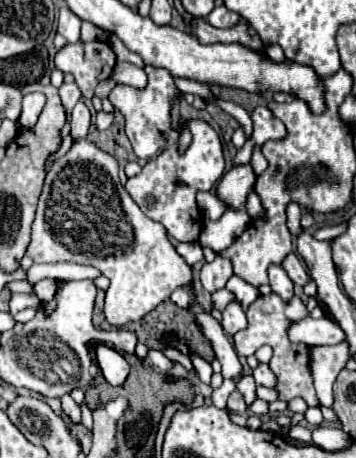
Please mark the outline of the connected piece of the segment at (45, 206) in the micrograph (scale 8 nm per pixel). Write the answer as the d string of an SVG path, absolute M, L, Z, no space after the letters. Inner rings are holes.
M91 141L75 143L65 157L61 157L45 177L43 193L39 197L37 217L33 221L31 243L27 255L35 263L59 263L71 261L81 265L91 265L109 277L111 285L105 292L104 315L115 327L121 327L129 321L141 319L145 313L155 309L160 302L169 299L173 289L193 283L191 267L175 251L173 243L167 237L167 231L161 223L149 219L129 197L125 187L117 177L117 161L95 147Z

